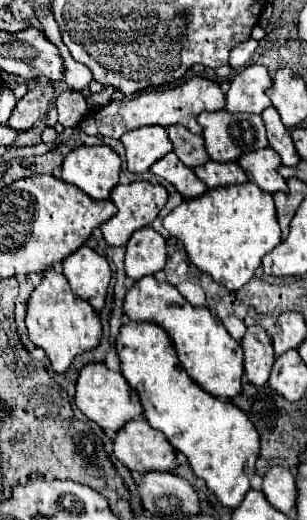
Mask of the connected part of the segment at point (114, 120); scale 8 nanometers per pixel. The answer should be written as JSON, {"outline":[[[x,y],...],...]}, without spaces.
{"outline":[[[193,76],[193,78],[189,78],[185,84],[181,84],[175,90],[143,92],[139,96],[133,96],[133,98],[111,100],[103,108],[87,112],[87,116],[81,120],[79,128],[85,134],[91,134],[91,136],[101,134],[101,136],[109,136],[109,138],[121,138],[125,132],[137,130],[141,126],[181,124],[181,126],[189,128],[193,134],[201,134],[201,128],[197,124],[197,116],[201,112],[205,112],[205,110],[207,112],[217,112],[217,110],[223,110],[223,108],[225,108],[225,94],[223,94],[221,86],[217,82],[207,80],[207,78]]]}

